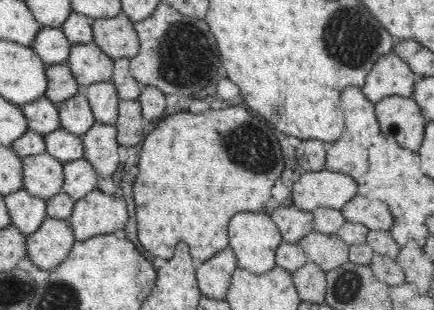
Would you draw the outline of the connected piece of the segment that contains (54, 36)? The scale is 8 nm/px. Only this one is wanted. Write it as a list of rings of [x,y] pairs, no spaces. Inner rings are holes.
[[[42,27],[35,35],[31,49],[47,64],[67,64],[72,44],[61,28]]]

